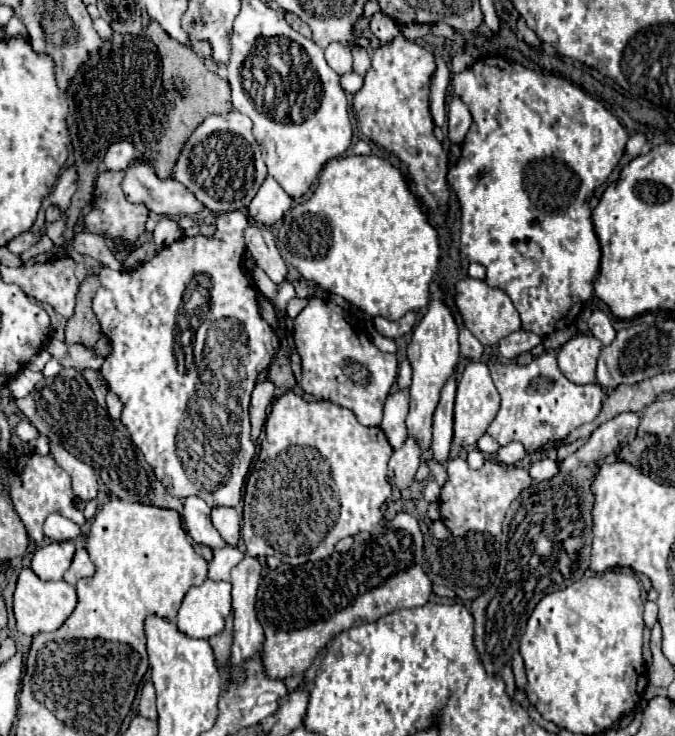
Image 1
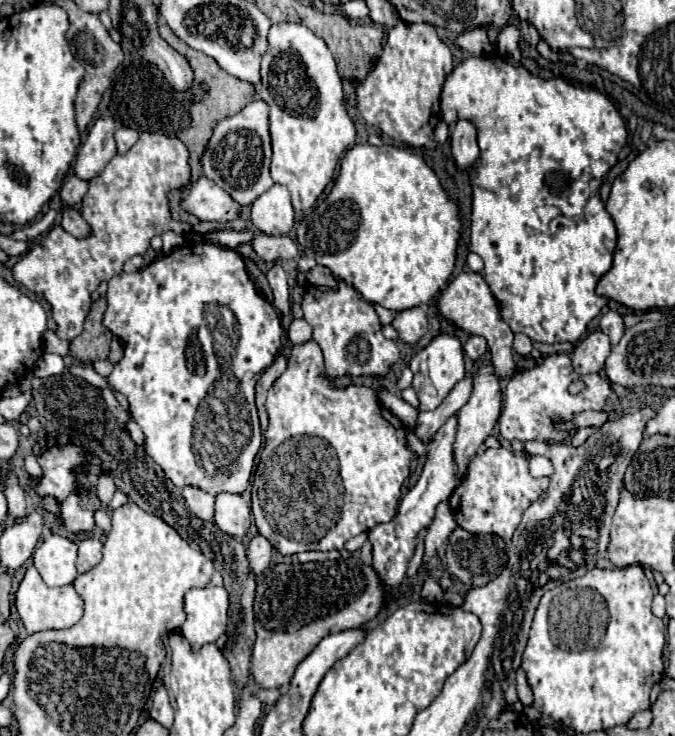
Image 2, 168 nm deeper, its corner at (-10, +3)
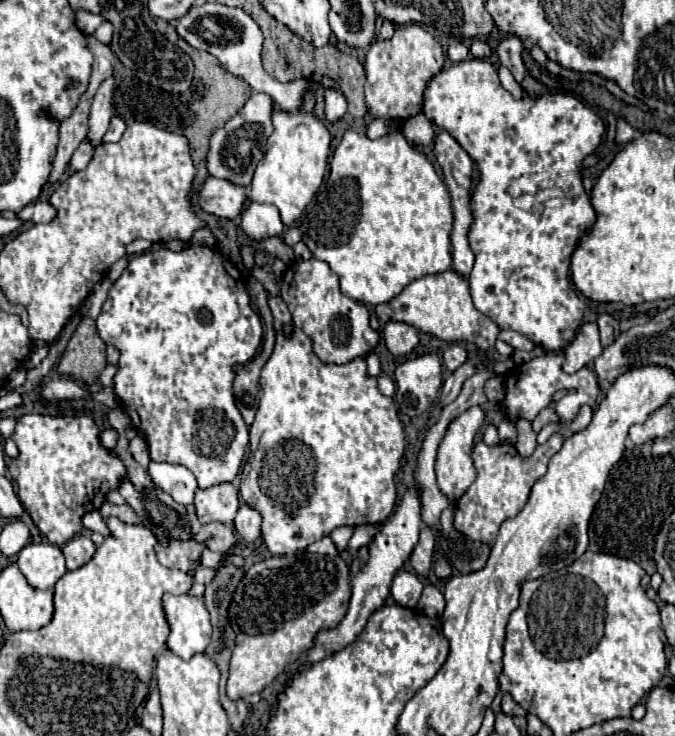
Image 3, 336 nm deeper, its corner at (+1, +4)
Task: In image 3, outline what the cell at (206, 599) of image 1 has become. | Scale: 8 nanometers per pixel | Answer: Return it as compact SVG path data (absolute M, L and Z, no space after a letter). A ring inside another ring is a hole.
M164 595L162 607L170 625L166 647L184 661L196 653L204 653L212 635L204 599L192 595Z

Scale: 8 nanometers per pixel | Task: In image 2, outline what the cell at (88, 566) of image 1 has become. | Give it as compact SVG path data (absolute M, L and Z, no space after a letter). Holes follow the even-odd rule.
M87 538L83 542L79 542L79 558L77 558L77 572L83 574L87 570L91 570L93 566L97 566L101 562L101 540L95 538Z

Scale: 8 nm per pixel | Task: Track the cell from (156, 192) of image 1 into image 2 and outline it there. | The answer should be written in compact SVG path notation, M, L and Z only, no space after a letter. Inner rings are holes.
M205 176L189 184L187 196L181 200L181 208L199 220L209 222L229 222L241 210L241 206L235 204L227 192L223 192L213 180L207 180Z

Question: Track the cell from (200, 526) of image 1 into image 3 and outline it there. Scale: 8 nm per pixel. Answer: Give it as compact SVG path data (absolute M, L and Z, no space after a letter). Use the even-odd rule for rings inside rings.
M150 461L148 475L160 489L170 493L176 503L182 503L182 505L194 503L194 493L198 489L196 477L184 465Z

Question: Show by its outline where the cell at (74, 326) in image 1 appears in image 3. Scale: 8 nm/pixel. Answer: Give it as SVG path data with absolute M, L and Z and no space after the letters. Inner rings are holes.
M84 317L58 363L58 373L92 385L106 365L106 343L96 335L94 321Z

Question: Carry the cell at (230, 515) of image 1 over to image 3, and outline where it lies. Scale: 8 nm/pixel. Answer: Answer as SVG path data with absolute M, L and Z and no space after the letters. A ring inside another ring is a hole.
M220 483L208 489L198 489L194 497L196 515L202 523L222 521L224 525L232 527L238 505L238 491L232 483Z

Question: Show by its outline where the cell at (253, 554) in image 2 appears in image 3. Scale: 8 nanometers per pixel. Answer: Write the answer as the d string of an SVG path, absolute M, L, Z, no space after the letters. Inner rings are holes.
M242 503L236 519L234 519L234 527L236 527L236 535L244 541L244 543L254 543L254 539L260 537L260 523L262 523L262 515L256 507Z

